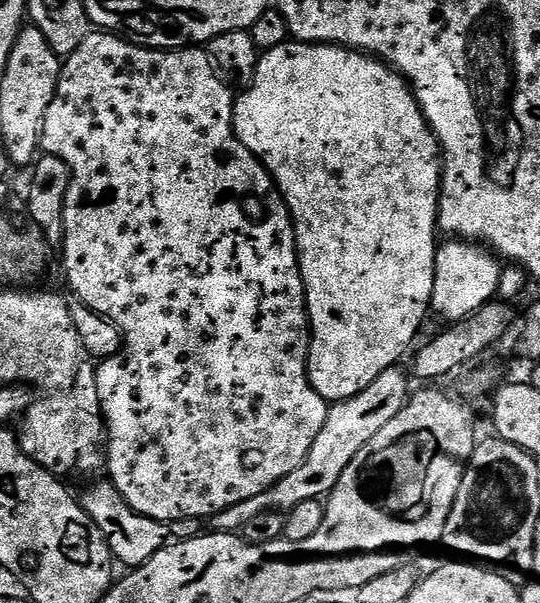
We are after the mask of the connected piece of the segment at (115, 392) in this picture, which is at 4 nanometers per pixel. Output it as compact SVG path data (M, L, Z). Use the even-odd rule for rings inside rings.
M110 31L88 32L86 39L81 43L81 47L77 47L77 51L73 51L62 62L55 94L49 103L49 111L45 111L43 116L43 128L39 130L39 144L44 154L56 156L57 159L63 160L70 169L70 181L63 207L63 242L61 244L63 269L67 272L67 281L71 284L72 291L75 292L73 293L74 296L93 310L96 318L103 320L104 317L105 320L112 321L123 332L123 346L120 347L119 354L116 357L109 358L95 373L95 393L99 396L99 405L103 408L101 417L105 422L105 473L111 484L117 487L117 491L121 491L121 495L127 501L127 506L141 515L152 517L158 521L180 521L190 517L210 519L216 513L225 511L245 499L253 499L267 489L272 489L285 475L297 471L297 467L301 467L301 463L305 463L305 459L313 447L313 439L317 439L317 434L321 432L321 427L325 427L325 419L329 408L328 401L311 386L311 380L307 374L307 352L311 349L311 330L307 320L307 292L303 286L303 276L299 270L299 253L295 249L295 237L281 237L281 239L273 237L273 253L271 255L235 255L235 253L231 253L231 251L237 249L239 241L245 243L243 247L249 247L249 241L247 241L249 237L227 237L229 233L235 233L233 227L241 225L241 221L231 221L231 211L237 207L239 213L243 211L243 215L245 215L245 212L251 209L251 206L256 202L254 193L257 192L257 189L249 189L249 187L257 187L257 185L267 187L265 179L263 179L263 176L267 173L267 168L255 158L254 153L250 153L237 139L235 134L235 97L233 96L233 90L225 83L221 83L221 79L217 79L217 71L207 57L206 48L145 49L143 46L134 44ZM231 241L233 241L235 249L225 247L225 243L229 245Z

